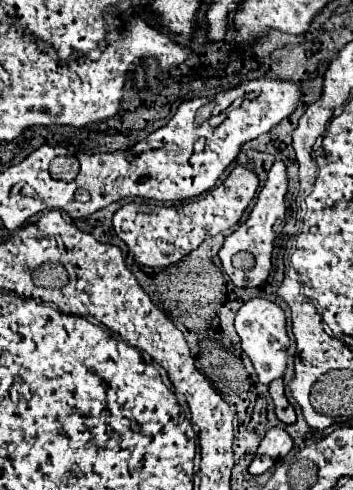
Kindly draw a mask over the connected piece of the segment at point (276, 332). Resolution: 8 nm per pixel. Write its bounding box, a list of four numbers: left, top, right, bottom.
[235,299,289,385]

